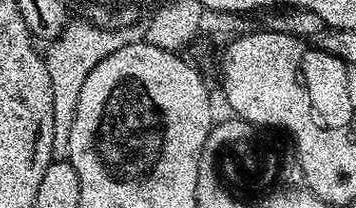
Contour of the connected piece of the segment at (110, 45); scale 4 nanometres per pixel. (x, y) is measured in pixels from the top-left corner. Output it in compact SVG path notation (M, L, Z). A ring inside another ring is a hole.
M80 22L70 23L59 39L52 45L53 52L45 56L47 74L51 74L51 98L55 102L55 142L53 150L54 160L68 160L71 150L71 122L75 122L75 110L79 106L79 93L83 90L83 82L87 82L87 74L103 62L115 50L130 43L131 36L125 30L110 30L101 28L97 24Z

